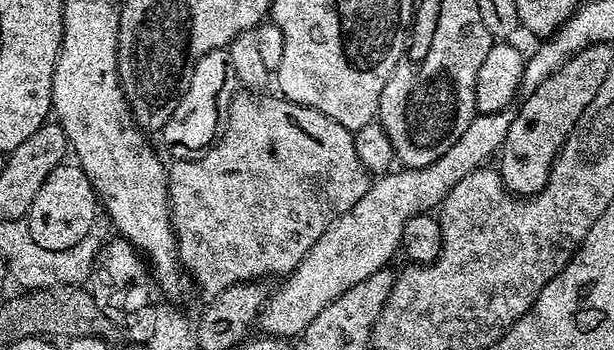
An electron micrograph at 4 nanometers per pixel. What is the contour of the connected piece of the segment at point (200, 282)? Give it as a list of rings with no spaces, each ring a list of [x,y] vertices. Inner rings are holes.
[[[267,93],[236,94],[229,105],[227,122],[223,124],[223,133],[217,142],[200,159],[180,159],[172,162],[167,172],[171,228],[175,230],[179,261],[183,264],[183,270],[189,276],[192,284],[196,288],[200,287],[207,297],[220,295],[225,289],[238,283],[266,280],[266,275],[279,275],[278,277],[290,275],[291,270],[303,260],[305,253],[309,253],[309,249],[313,249],[313,245],[317,245],[321,233],[325,233],[325,229],[329,229],[329,225],[333,225],[333,221],[337,221],[337,217],[341,217],[346,211],[353,209],[353,205],[357,205],[357,201],[361,201],[361,197],[365,197],[365,193],[373,182],[365,165],[361,165],[361,161],[357,157],[354,134],[349,129],[345,129],[345,125],[333,121],[333,117],[325,117],[325,113],[321,113],[317,109],[302,107],[278,94],[263,94]]]

